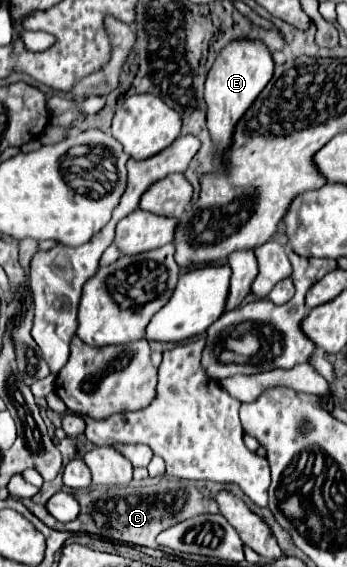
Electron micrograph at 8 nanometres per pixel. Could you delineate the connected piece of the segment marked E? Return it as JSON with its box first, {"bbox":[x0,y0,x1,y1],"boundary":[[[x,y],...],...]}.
{"bbox":[205,39,273,153],"boundary":[[[233,39],[215,59],[207,83],[205,83],[205,101],[207,101],[207,127],[211,139],[217,145],[217,151],[223,153],[231,143],[231,131],[241,115],[251,107],[253,99],[265,89],[273,77],[273,59],[267,45],[261,39]]]}

